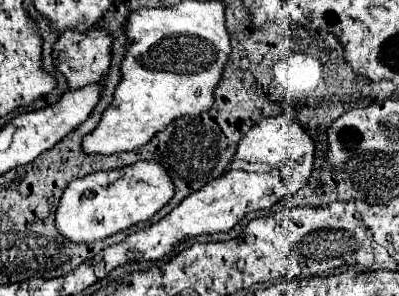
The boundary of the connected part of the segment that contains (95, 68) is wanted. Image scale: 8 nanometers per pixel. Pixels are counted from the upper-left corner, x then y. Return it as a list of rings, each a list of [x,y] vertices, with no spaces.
[[[98,26],[90,28],[86,34],[70,30],[56,40],[52,50],[52,60],[56,70],[66,78],[68,90],[78,90],[102,80],[102,76],[108,72],[110,66],[110,46],[112,46],[112,38]]]

